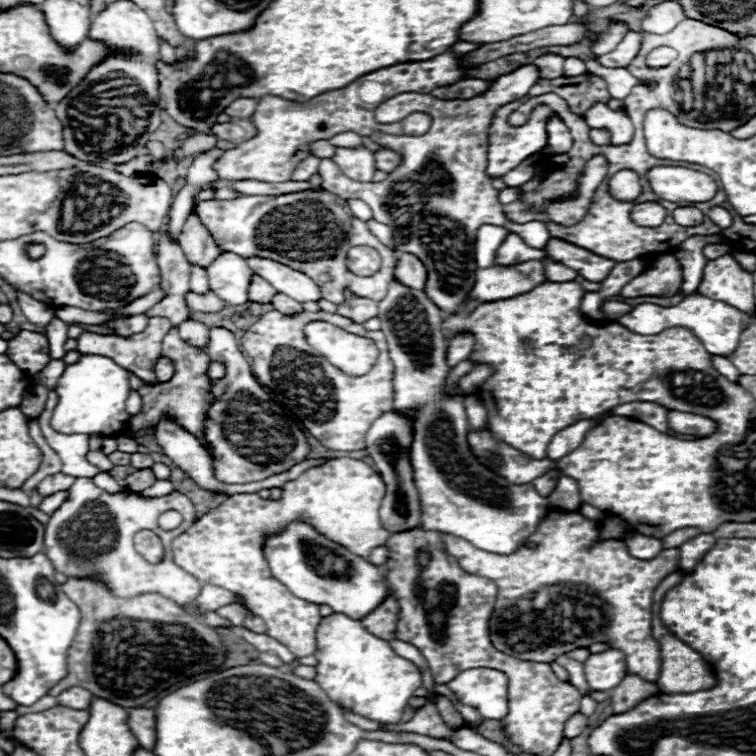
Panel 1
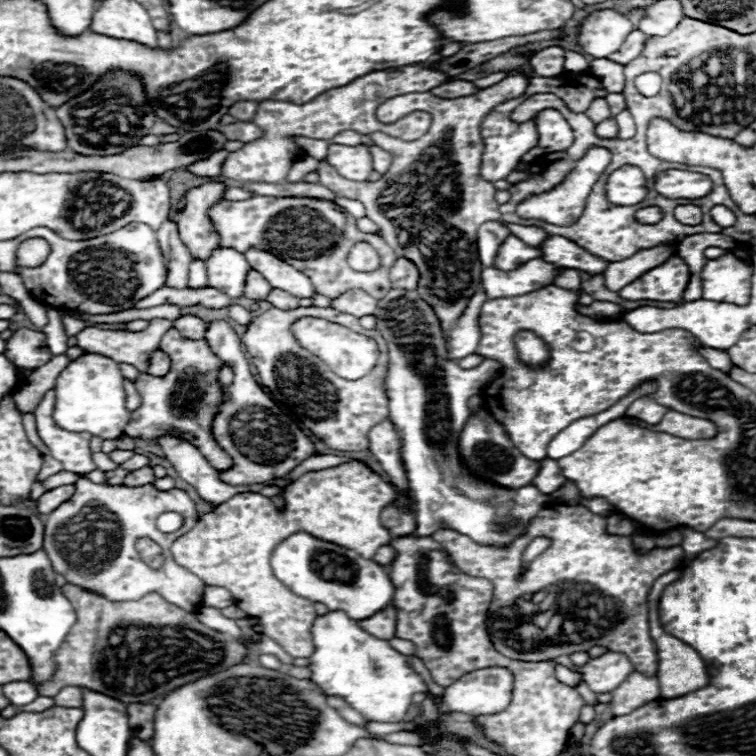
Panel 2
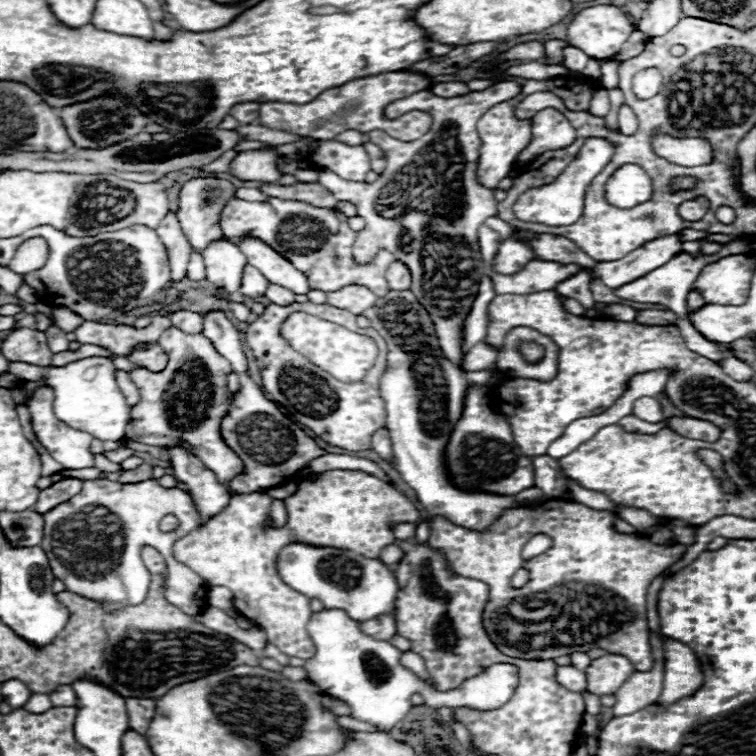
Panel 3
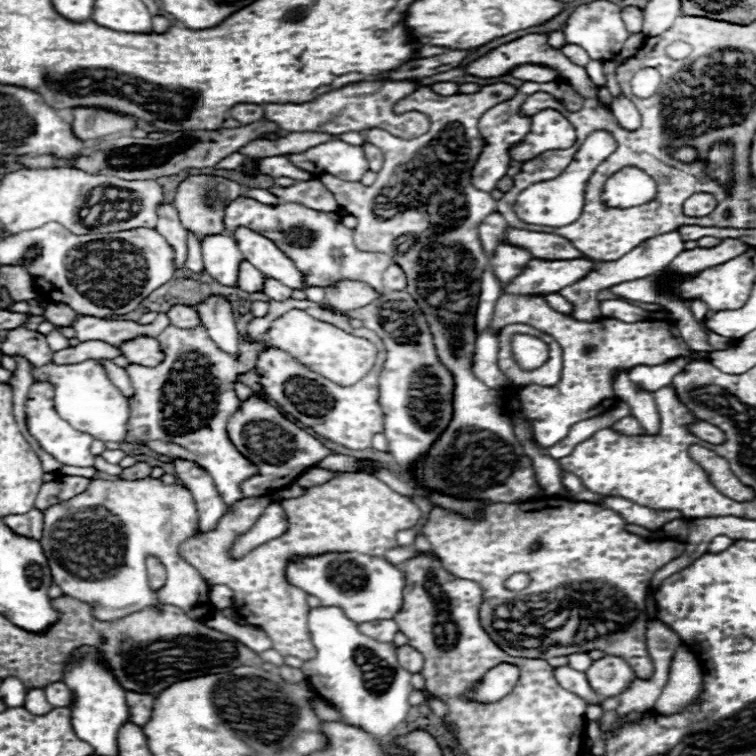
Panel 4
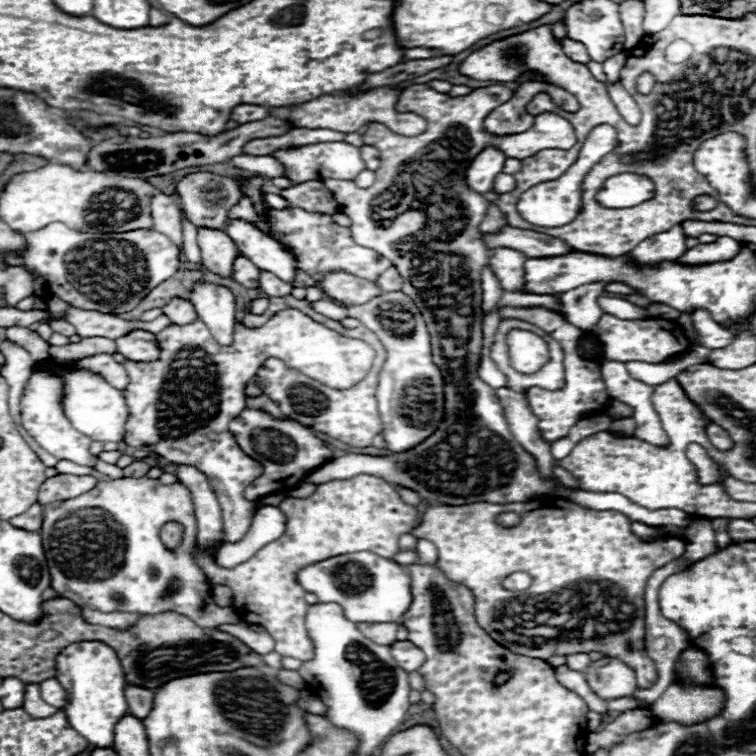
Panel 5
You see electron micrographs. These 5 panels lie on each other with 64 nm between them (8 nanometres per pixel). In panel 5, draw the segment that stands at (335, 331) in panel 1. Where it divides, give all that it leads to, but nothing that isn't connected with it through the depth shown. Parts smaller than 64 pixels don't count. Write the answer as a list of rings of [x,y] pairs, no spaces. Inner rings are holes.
[[[300,310],[278,312],[256,330],[236,324],[236,340],[228,348],[216,344],[200,320],[188,326],[170,324],[156,334],[156,340],[160,344],[160,360],[152,364],[124,362],[130,378],[128,388],[122,392],[130,412],[124,442],[130,446],[156,446],[154,452],[168,462],[200,468],[222,504],[226,542],[240,540],[250,528],[252,504],[244,500],[244,488],[262,472],[256,460],[240,452],[228,432],[230,420],[246,408],[246,382],[258,372],[260,364],[268,356],[276,356],[306,376],[344,390],[368,374],[376,354],[364,340],[342,336]]]

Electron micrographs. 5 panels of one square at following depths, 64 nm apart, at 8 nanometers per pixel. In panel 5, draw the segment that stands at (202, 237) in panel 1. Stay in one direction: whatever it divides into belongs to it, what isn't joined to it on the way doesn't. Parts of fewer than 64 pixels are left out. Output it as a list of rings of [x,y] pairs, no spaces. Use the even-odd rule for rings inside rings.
[[[198,172],[198,174],[184,176],[178,182],[176,192],[178,192],[178,206],[180,206],[182,216],[190,220],[196,228],[214,228],[214,230],[222,230],[228,218],[228,208],[232,208],[232,204],[236,204],[242,196],[242,190],[234,180],[226,176],[210,174],[210,172]]]

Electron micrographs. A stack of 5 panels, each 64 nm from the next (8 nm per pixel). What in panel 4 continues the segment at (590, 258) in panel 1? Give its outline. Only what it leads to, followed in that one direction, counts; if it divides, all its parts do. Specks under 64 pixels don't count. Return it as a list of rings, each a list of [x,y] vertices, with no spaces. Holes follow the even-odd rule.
[[[508,228],[506,240],[514,246],[520,246],[528,250],[534,258],[540,260],[574,260],[574,258],[586,258],[580,250],[572,246],[572,242],[556,236],[556,234],[542,234],[542,232],[528,232],[528,230],[516,230]]]

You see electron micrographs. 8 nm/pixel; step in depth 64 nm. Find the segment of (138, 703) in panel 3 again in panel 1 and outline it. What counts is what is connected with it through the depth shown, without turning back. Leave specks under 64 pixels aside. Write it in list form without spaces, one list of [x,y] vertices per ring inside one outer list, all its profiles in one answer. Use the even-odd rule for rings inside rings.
[[[132,708],[128,716],[128,726],[142,748],[154,750],[156,746],[156,730],[154,730],[154,710],[148,708]]]

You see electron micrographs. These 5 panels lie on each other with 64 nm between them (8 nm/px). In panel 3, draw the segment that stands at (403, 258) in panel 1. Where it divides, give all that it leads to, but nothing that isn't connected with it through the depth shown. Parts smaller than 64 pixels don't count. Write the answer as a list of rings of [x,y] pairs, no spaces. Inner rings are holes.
[[[396,260],[388,272],[386,272],[386,280],[390,284],[390,290],[410,290],[412,286],[412,274],[408,270],[406,264],[402,264],[400,260]]]

